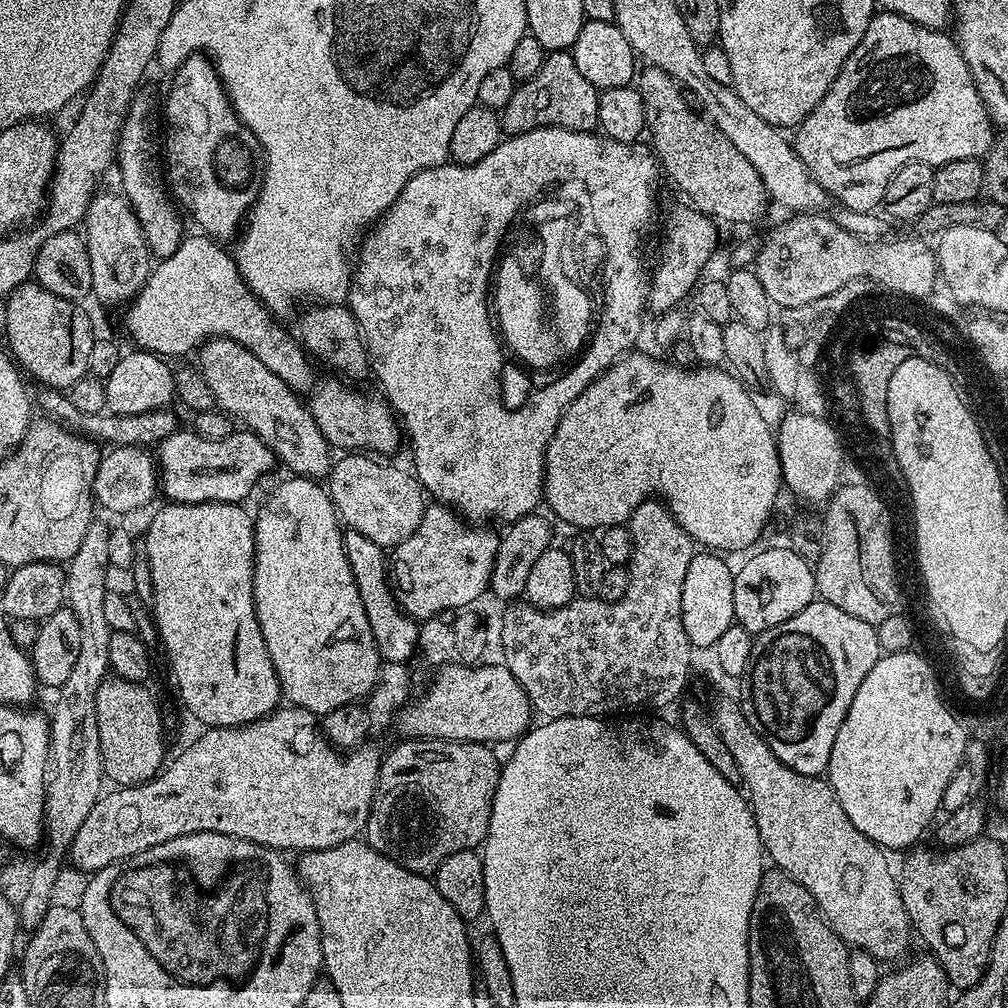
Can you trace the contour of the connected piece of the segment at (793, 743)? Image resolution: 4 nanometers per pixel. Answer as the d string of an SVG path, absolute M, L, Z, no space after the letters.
M817 598L794 614L794 618L759 633L753 639L746 673L748 693L742 699L742 710L754 730L758 730L770 750L774 750L776 757L786 762L786 766L798 770L798 774L820 776L827 773L834 738L838 738L838 730L850 710L850 702L854 702L854 694L858 694L858 686L862 686L862 678L874 670L881 655L878 634L873 625Z

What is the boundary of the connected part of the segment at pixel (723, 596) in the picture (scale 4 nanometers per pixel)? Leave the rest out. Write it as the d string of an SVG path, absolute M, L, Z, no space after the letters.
M700 550L692 557L690 566L686 569L686 582L682 586L682 626L686 626L686 638L691 642L693 649L696 650L700 650L700 648L711 649L718 642L718 637L721 636L736 619L736 615L734 614L734 568L733 565L728 565L723 558L725 559L723 555L717 554L715 551Z

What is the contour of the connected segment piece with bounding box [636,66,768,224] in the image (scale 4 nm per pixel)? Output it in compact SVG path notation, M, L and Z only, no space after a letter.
M648 66L645 69L637 77L636 87L646 110L645 129L663 173L669 175L690 198L689 203L709 219L736 224L758 219L766 208L768 195L754 166L711 120L685 105L682 88L672 76L660 68Z

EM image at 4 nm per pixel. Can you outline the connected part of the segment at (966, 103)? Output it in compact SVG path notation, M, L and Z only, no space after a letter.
M880 10L873 15L872 21L866 26L866 34L862 38L862 42L858 42L858 46L850 54L850 58L846 58L838 78L834 78L834 82L828 93L822 98L822 102L818 102L818 106L814 106L811 114L795 129L794 147L804 165L808 167L809 174L825 188L833 201L839 202L850 210L871 212L883 205L886 186L890 182L890 178L904 164L908 164L912 160L920 160L924 164L939 166L955 160L983 158L987 156L988 150L992 146L994 139L992 128L994 129L994 121L989 116L988 108L978 94L974 78L962 58L955 39L947 31L933 30L910 22L893 12Z

